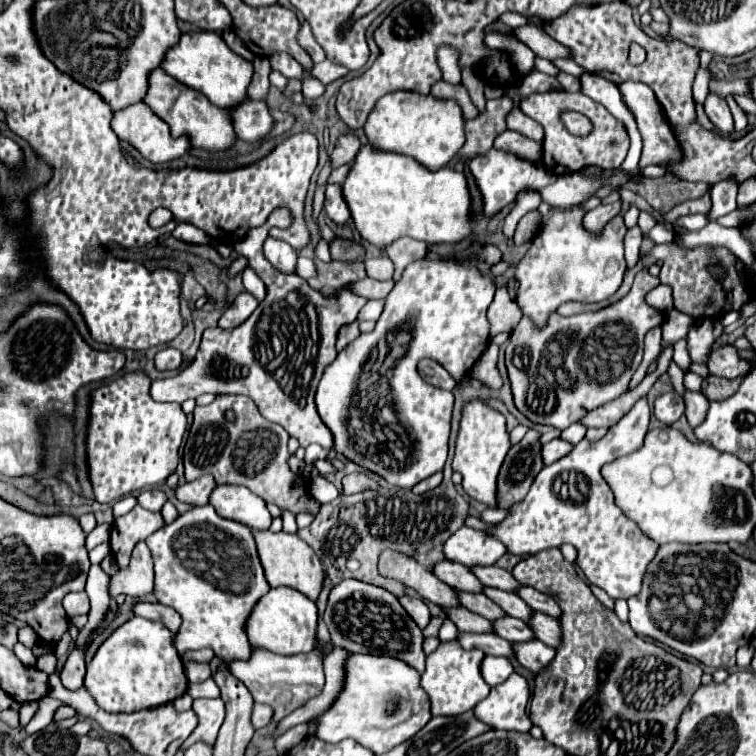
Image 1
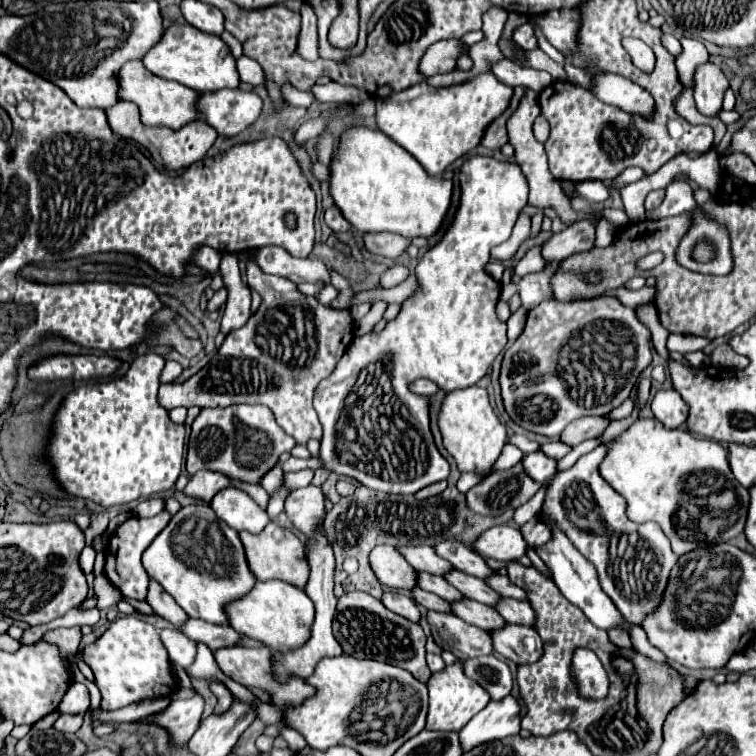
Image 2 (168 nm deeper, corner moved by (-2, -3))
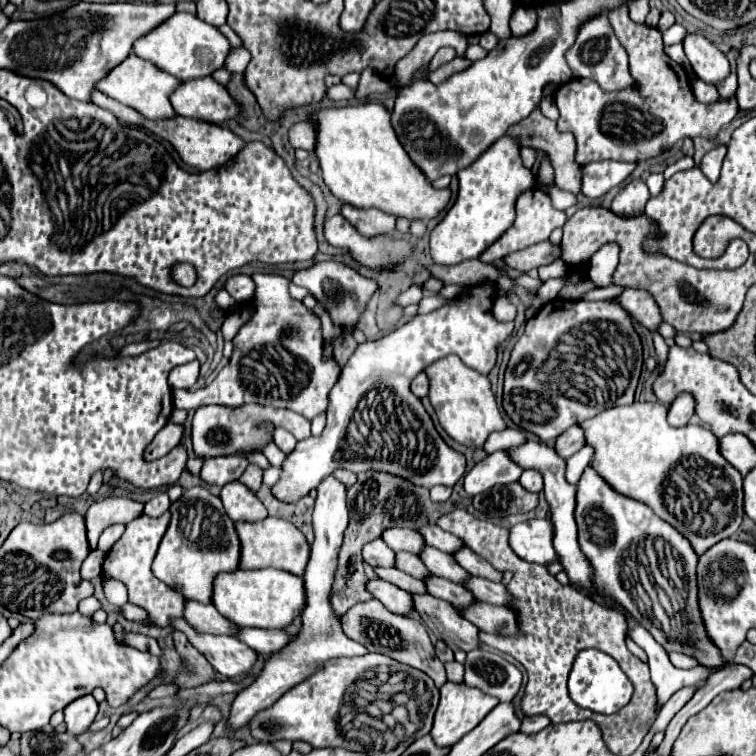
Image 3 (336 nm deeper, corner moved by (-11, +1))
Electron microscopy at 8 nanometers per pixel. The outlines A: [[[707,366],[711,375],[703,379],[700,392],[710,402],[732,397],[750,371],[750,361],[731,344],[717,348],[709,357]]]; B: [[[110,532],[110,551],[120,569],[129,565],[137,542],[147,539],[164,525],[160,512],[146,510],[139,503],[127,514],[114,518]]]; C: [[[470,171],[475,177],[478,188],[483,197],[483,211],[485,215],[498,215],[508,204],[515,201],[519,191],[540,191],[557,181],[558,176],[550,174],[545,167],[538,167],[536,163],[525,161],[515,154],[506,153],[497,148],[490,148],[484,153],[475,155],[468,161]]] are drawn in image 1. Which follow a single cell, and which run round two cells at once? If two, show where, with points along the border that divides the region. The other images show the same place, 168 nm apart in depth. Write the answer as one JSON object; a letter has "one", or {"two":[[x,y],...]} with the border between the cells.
{"A":{"two":[[711,375],[726,378],[745,375]]},"B":"one","C":"one"}

